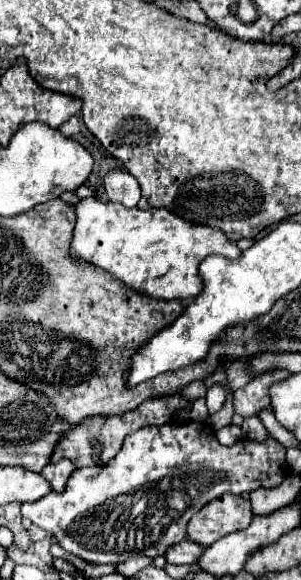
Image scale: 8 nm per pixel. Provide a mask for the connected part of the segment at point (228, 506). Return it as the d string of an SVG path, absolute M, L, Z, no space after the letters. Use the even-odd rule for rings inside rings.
M223 493L221 497L207 503L187 525L187 539L209 547L223 535L245 529L253 519L251 503L239 495ZM197 539L215 539L215 541L197 541Z

